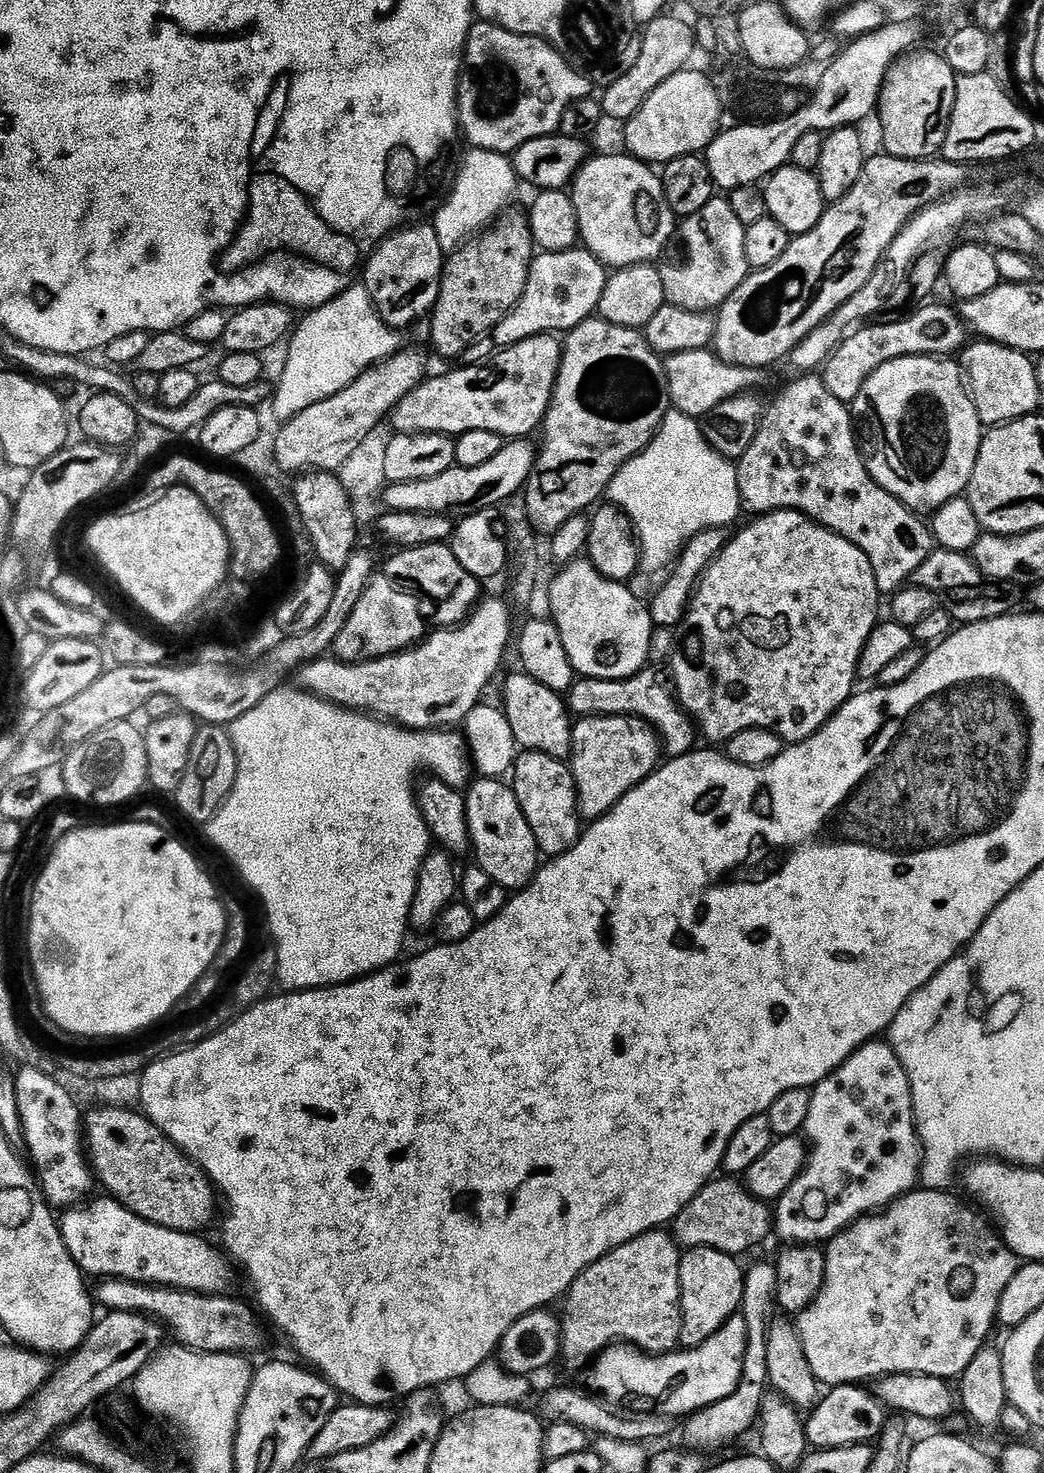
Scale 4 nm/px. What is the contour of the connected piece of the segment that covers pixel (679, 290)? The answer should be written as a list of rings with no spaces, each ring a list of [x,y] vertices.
[[[714,198],[698,210],[698,214],[683,217],[678,224],[679,239],[684,239],[684,257],[677,264],[659,265],[664,282],[665,301],[674,306],[682,306],[686,310],[695,312],[712,312],[726,303],[730,294],[742,286],[742,282],[750,275],[746,262],[746,226],[738,222],[738,214],[734,214],[731,199]]]

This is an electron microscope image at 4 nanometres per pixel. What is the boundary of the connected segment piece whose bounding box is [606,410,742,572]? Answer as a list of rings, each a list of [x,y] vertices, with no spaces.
[[[670,411],[656,432],[656,437],[630,462],[626,462],[610,482],[606,496],[616,507],[624,509],[644,551],[644,568],[660,572],[675,561],[684,545],[707,528],[732,526],[742,513],[737,465],[708,439],[701,421],[678,411]]]

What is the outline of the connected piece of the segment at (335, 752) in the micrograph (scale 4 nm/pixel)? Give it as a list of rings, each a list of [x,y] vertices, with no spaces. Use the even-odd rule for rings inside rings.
[[[277,687],[262,702],[258,702],[254,710],[242,714],[242,718],[230,725],[230,735],[236,747],[236,785],[215,818],[208,821],[206,831],[213,846],[228,855],[229,862],[236,867],[239,874],[250,874],[254,887],[260,888],[268,900],[268,905],[274,910],[274,915],[267,920],[266,926],[272,929],[272,936],[276,939],[274,947],[278,958],[276,978],[279,987],[293,992],[304,992],[307,988],[332,988],[336,984],[351,984],[353,980],[370,976],[401,959],[400,951],[404,948],[404,939],[407,938],[408,932],[410,933],[416,879],[422,862],[430,851],[428,823],[420,813],[418,792],[414,784],[412,788],[412,775],[415,774],[416,768],[430,768],[434,771],[431,773],[445,780],[447,784],[467,785],[470,755],[468,742],[459,731],[422,732],[401,728],[398,724],[329,704],[328,701],[320,700],[299,687],[284,687]]]

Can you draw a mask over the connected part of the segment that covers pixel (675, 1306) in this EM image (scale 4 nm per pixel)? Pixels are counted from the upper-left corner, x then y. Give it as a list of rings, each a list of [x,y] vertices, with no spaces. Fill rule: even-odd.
[[[657,1230],[626,1242],[626,1246],[618,1246],[618,1250],[589,1266],[572,1283],[563,1301],[562,1360],[572,1368],[580,1368],[588,1359],[599,1357],[605,1348],[617,1342],[635,1346],[649,1354],[673,1351],[680,1344],[680,1330],[684,1326],[684,1315],[680,1312],[681,1255],[682,1249],[675,1235],[668,1230]]]

